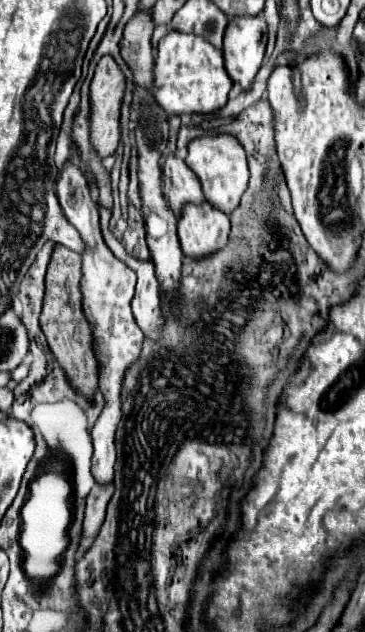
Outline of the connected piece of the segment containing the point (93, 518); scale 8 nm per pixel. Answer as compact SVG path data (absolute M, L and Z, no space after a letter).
M94 484L94 488L90 490L86 498L86 512L84 512L84 522L82 522L82 540L94 540L96 534L100 532L100 526L106 514L106 504L112 492L114 492L112 484L110 488L98 488L98 484Z

